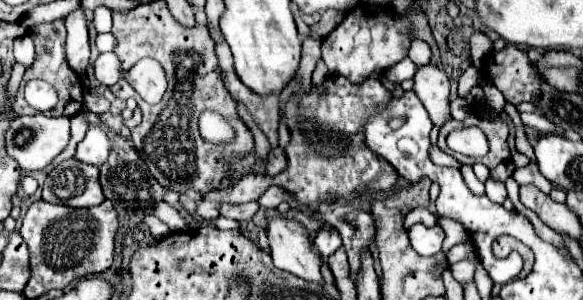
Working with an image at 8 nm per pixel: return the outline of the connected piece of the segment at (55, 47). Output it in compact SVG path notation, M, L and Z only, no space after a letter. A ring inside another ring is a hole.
M55 20L51 24L35 26L35 28L29 30L29 36L35 42L37 58L35 58L33 68L29 68L25 72L23 80L31 80L31 76L33 76L33 78L49 82L57 90L59 102L51 110L51 116L75 116L75 112L79 112L81 106L83 106L83 86L81 86L81 78L77 78L77 74L73 74L73 70L69 70L69 64L65 62L65 50L63 50L63 44L65 44L65 24L63 24L63 20Z

